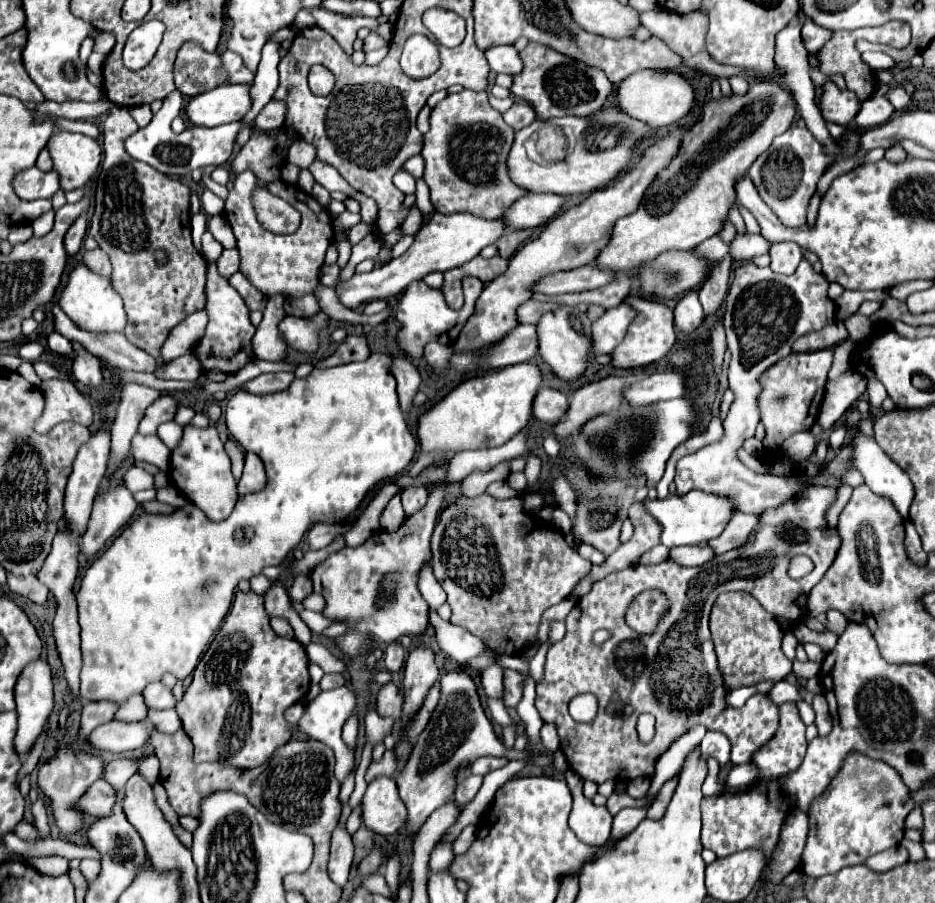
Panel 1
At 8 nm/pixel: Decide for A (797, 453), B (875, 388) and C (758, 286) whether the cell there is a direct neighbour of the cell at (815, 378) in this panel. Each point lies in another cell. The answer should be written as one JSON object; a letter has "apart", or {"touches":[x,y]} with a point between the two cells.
{"A":{"touches":[791,435]},"B":"apart","C":{"touches":[760,386]}}

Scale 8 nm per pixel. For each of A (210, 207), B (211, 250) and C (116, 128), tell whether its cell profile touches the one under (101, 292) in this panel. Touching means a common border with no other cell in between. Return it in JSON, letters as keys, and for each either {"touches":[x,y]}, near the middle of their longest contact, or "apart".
{"A":"apart","B":"apart","C":{"touches":[122,304]}}

